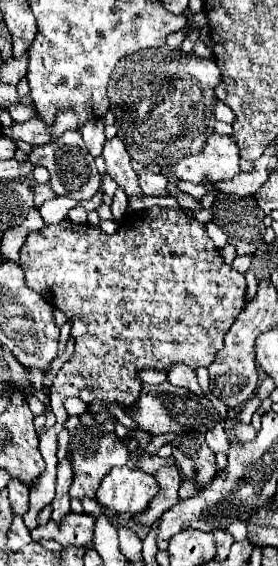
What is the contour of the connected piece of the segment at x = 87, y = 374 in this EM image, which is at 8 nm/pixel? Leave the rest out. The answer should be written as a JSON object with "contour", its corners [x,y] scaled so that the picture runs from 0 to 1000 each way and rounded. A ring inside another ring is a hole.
{"contour":[[[558,366],[471,376],[471,383],[435,390],[414,415],[385,415],[356,401],[327,401],[313,394],[255,394],[248,387],[227,387],[219,394],[176,398],[97,419],[76,440],[76,475],[90,479],[97,504],[241,557],[270,602],[270,620],[205,659],[176,694],[201,747],[144,770],[140,795],[165,829],[133,846],[126,864],[112,864],[112,896],[83,913],[97,935],[126,935],[140,903],[191,885],[209,820],[205,770],[245,739],[230,723],[234,705],[284,701],[306,712],[406,708],[464,719],[514,684],[500,655],[601,655],[629,641],[665,641],[687,652],[752,648],[781,620],[802,613],[802,595],[838,574],[838,564],[853,564],[853,557],[881,546],[888,500],[867,482],[802,465],[802,454],[752,422],[737,398],[673,383],[658,366]]]}

